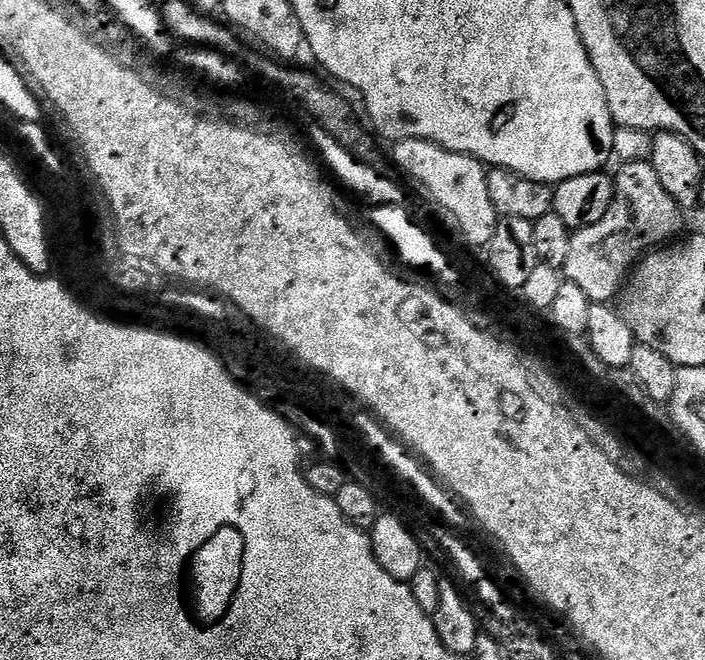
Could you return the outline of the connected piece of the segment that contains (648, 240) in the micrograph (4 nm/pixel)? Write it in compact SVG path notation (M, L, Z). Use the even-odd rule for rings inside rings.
M651 162L620 164L614 172L614 198L610 210L593 224L577 228L570 238L570 254L566 257L562 276L578 286L594 304L608 304L621 295L622 289L638 261L649 250L659 249L681 235L685 213L662 186Z

